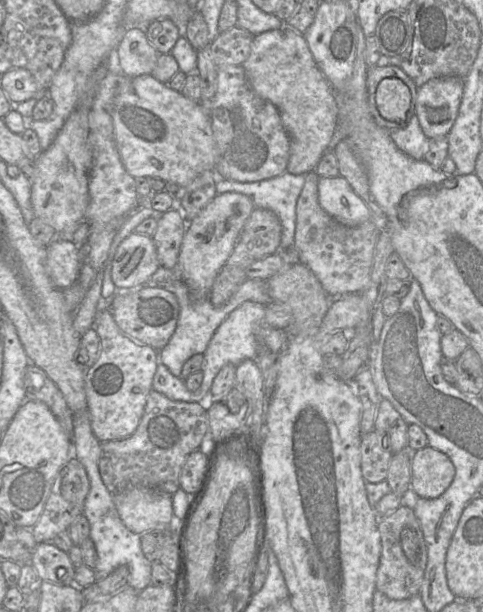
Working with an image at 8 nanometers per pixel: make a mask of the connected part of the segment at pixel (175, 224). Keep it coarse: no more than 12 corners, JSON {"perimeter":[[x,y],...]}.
{"perimeter":[[176,205],[152,239],[161,266],[177,268],[187,221]]}

